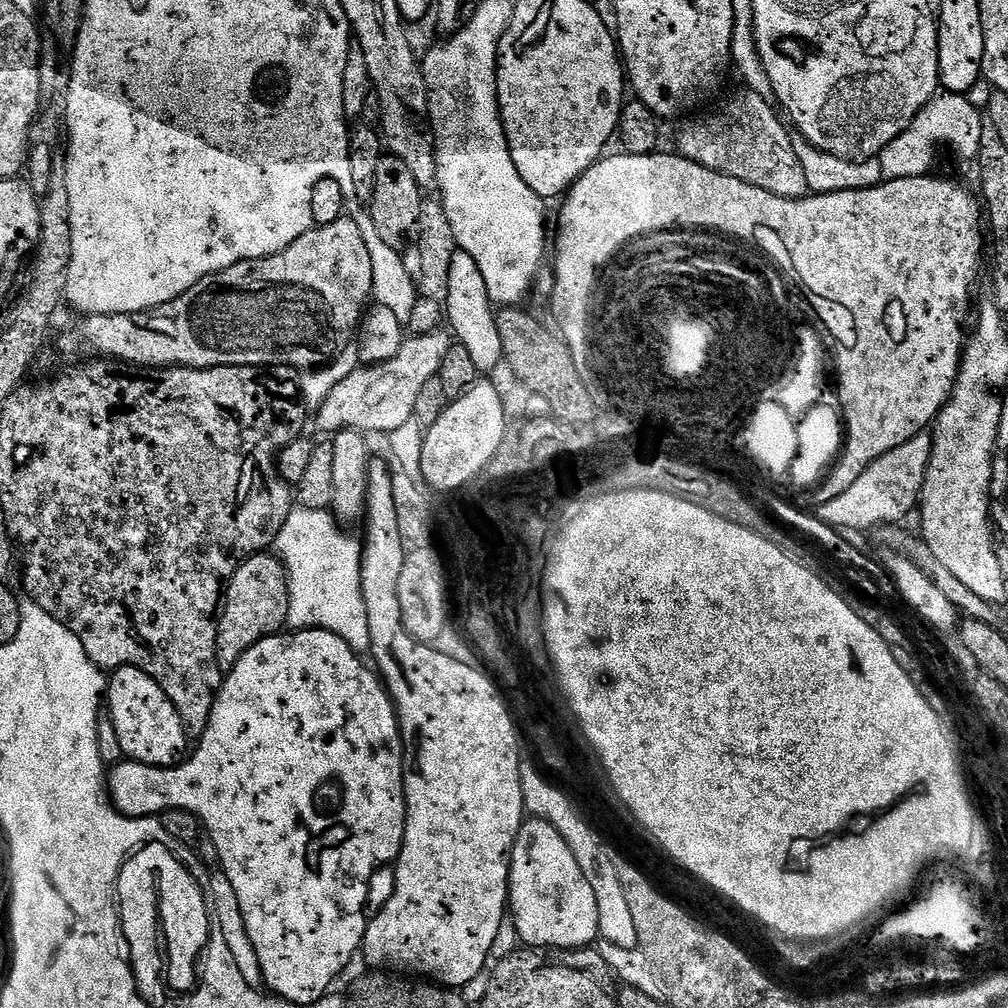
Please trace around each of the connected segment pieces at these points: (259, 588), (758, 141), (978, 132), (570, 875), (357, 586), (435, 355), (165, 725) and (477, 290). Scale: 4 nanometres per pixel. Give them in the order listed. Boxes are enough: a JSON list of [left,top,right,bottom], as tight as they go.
[[215,554,288,672],[676,92,810,200],[878,92,985,180],[508,818,600,949],[274,507,372,654],[316,330,451,434],[106,668,186,768],[444,249,503,374]]

